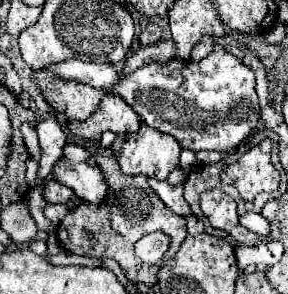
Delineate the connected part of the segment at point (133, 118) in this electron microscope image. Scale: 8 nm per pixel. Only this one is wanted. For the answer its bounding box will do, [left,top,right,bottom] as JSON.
[69,94,141,140]

